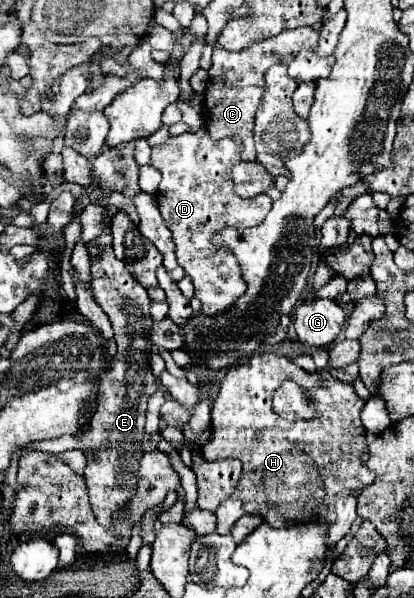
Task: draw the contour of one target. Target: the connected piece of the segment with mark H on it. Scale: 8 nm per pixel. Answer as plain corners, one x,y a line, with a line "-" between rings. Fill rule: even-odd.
255,354
245,364
233,366
219,388
219,394
213,402
211,410
211,432
213,438
201,446
203,458
219,460
219,458
237,458
243,464
243,474
239,486
233,492
233,498
243,502
245,512
261,514
263,520
271,526
289,526
311,518
329,520
329,544
337,544
351,528
357,518
357,496
369,484
373,484
375,474
361,460
361,452
367,450
365,428
361,424
361,408
365,400
361,400
351,384
343,384
335,380
327,370
321,372
305,372
295,366
289,358
279,354
-
285,382
299,382
309,392
311,402
317,404
319,416
303,422
287,422
279,418
271,408
273,392

